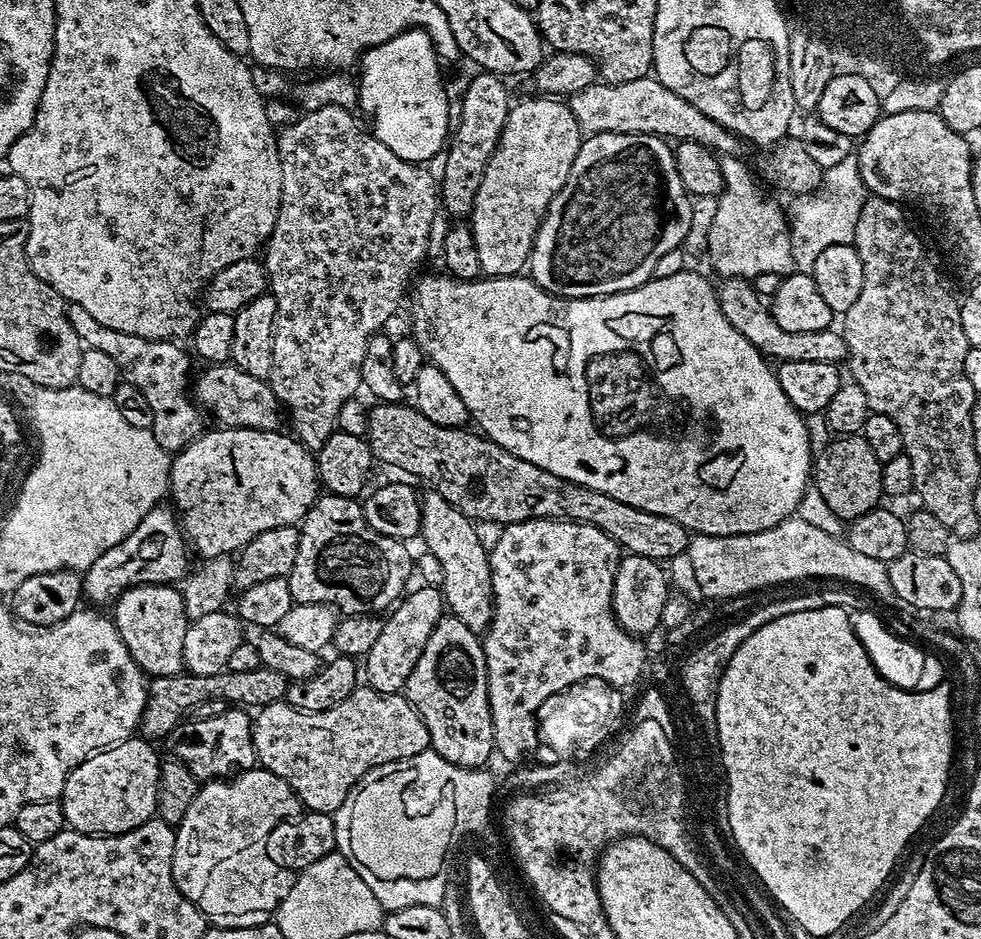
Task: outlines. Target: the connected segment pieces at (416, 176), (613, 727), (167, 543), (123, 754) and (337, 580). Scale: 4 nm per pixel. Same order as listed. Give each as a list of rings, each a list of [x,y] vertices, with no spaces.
[[[336,105],[322,106],[313,112],[305,111],[298,115],[300,117],[293,124],[279,129],[276,137],[276,149],[280,152],[282,166],[282,198],[274,230],[268,235],[266,247],[263,249],[264,256],[262,252],[262,263],[264,271],[268,274],[270,294],[276,300],[276,320],[272,324],[272,365],[268,371],[267,384],[277,396],[281,409],[286,413],[286,420],[292,423],[291,435],[309,450],[320,449],[326,438],[332,436],[337,427],[336,419],[339,418],[344,403],[356,391],[361,391],[360,371],[363,359],[366,358],[368,340],[383,329],[380,327],[399,310],[403,300],[405,303],[406,293],[417,275],[416,267],[423,262],[424,255],[428,252],[428,235],[431,234],[432,223],[436,220],[436,208],[438,212],[437,177],[433,173],[431,176],[424,164],[411,164],[398,158],[394,150],[382,146],[382,142],[378,142],[378,138],[351,115],[353,113],[347,108],[339,108]]]
[[[603,682],[574,684],[570,689],[551,695],[536,711],[537,739],[558,756],[572,756],[596,749],[618,731],[624,720],[624,694]]]
[[[157,506],[147,512],[122,542],[106,550],[105,554],[89,566],[82,578],[83,595],[98,604],[110,604],[126,589],[138,585],[181,581],[189,569],[187,555],[189,556],[188,546],[175,513],[169,507]]]
[[[144,738],[123,740],[121,744],[113,744],[93,756],[87,756],[77,768],[72,769],[64,783],[64,791],[58,797],[64,811],[64,823],[71,831],[81,832],[83,836],[121,836],[156,816],[162,760],[156,757],[155,750],[147,743],[151,744]]]
[[[331,494],[317,495],[298,527],[298,558],[294,558],[292,572],[286,578],[295,603],[329,604],[344,616],[367,616],[387,613],[405,595],[409,587],[408,575],[411,577],[414,572],[413,553],[408,553],[409,545],[405,541],[395,540],[392,536],[378,534],[373,530],[366,522],[359,499]]]

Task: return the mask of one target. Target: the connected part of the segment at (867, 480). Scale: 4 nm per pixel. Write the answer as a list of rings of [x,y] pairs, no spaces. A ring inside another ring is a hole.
[[[863,435],[836,436],[815,453],[814,486],[840,520],[851,522],[881,503],[884,487],[880,465]]]

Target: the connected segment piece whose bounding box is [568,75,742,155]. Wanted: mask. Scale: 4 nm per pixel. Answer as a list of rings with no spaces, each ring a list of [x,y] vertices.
[[[647,75],[631,82],[606,84],[597,82],[586,90],[569,97],[568,105],[581,129],[588,134],[598,133],[648,133],[667,140],[696,141],[718,154],[739,153],[741,141],[735,133],[702,114],[680,95],[661,84],[656,77]]]

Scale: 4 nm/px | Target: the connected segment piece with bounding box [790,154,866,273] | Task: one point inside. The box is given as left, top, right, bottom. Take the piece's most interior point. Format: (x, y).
(827, 217)

